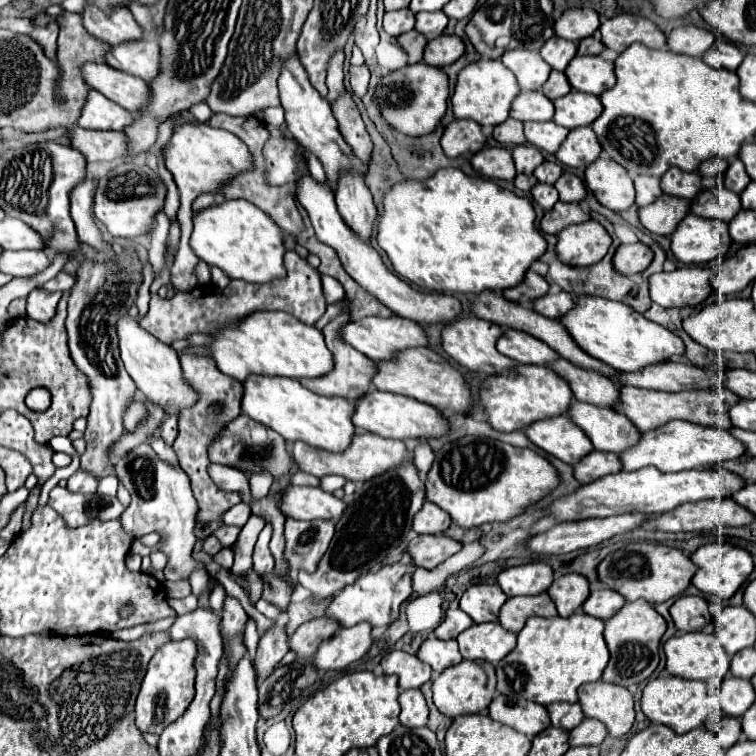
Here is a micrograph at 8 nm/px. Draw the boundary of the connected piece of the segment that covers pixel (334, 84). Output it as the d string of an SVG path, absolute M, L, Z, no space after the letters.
M336 53L334 59L330 59L328 63L328 95L326 95L326 101L332 105L342 93L344 93L344 75L342 75L342 63L344 63L344 53Z

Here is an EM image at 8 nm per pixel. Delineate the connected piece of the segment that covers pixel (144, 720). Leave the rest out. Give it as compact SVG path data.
M192 639L184 641L168 641L162 645L152 657L144 681L140 685L140 693L136 699L136 727L144 733L160 735L164 727L174 723L188 709L194 699L194 655L196 643Z

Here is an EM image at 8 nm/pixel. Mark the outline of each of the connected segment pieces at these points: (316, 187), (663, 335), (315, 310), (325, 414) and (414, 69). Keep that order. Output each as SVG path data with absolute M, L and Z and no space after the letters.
M298 143L298 179L296 179L296 187L298 187L298 201L300 205L308 211L310 215L310 221L314 225L314 231L316 231L316 237L330 245L344 269L352 275L354 281L358 281L366 291L370 291L376 299L380 299L390 311L394 311L396 315L404 315L406 319L414 319L414 321L424 321L424 323L440 323L440 321L452 321L458 313L460 313L460 303L456 297L452 295L444 295L444 293L420 293L416 289L412 289L408 283L404 283L398 275L392 275L390 269L384 265L380 253L364 239L358 237L356 231L352 231L342 215L338 213L336 209L336 203L334 203L334 191L330 189L328 181L322 181L318 183L310 171L308 171L308 165L306 165L306 149Z
M596 295L574 297L574 307L558 321L584 353L610 365L616 371L638 371L646 365L666 361L670 357L680 357L684 353L684 343L678 335L646 319L630 305L610 301L604 297Z
M286 251L284 255L286 277L274 279L266 285L246 283L242 279L232 279L230 285L222 291L212 291L204 295L204 287L196 287L188 293L176 293L172 299L162 299L152 295L150 311L140 325L152 333L156 339L164 343L172 343L176 339L186 339L190 333L206 333L214 331L214 327L228 323L230 319L242 319L254 311L286 311L300 319L306 325L314 325L326 311L326 299L322 293L322 281L318 269L314 269L306 259L302 259L296 251Z
M250 375L244 381L242 411L254 421L280 433L288 443L304 441L326 451L344 451L354 435L354 425L350 419L354 403L346 401L344 397L322 397L310 393L310 389L302 387L298 379Z
M426 63L406 65L398 71L388 73L386 77L380 79L374 91L374 101L384 121L392 129L408 137L422 137L432 133L448 109L448 97L450 97L448 75L442 69Z

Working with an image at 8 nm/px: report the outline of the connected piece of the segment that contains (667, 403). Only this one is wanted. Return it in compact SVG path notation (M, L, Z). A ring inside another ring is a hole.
M620 387L620 397L618 397L618 403L614 405L614 411L626 415L636 425L638 431L650 431L672 419L682 419L682 421L704 425L704 427L730 429L732 423L728 415L724 421L724 405L728 411L736 401L738 397L726 389L690 389L680 393L666 393L666 391L638 389L638 387Z

